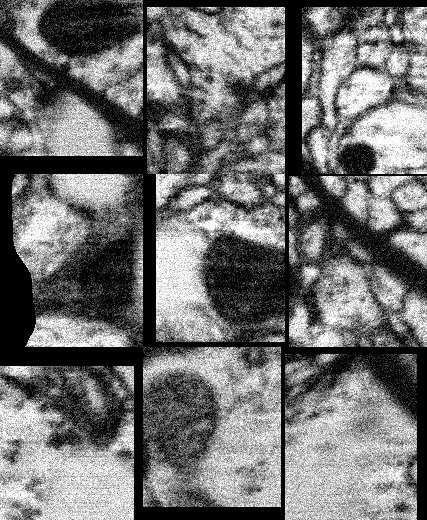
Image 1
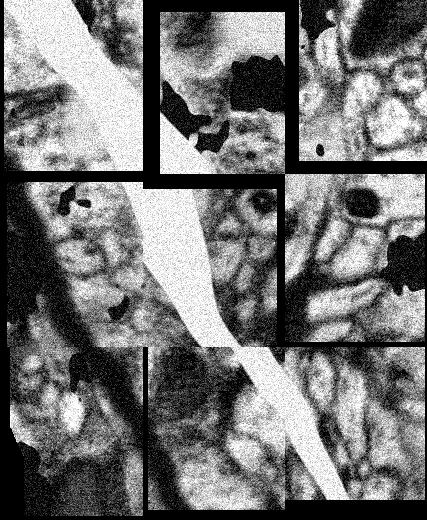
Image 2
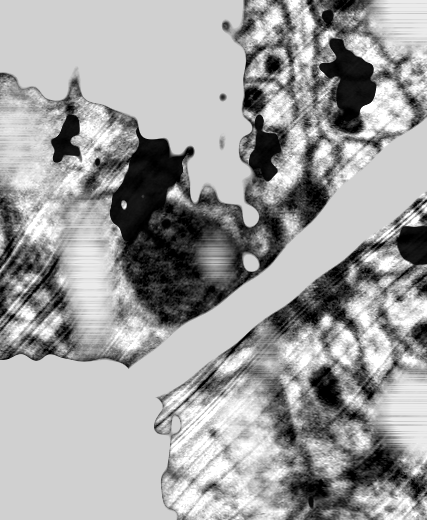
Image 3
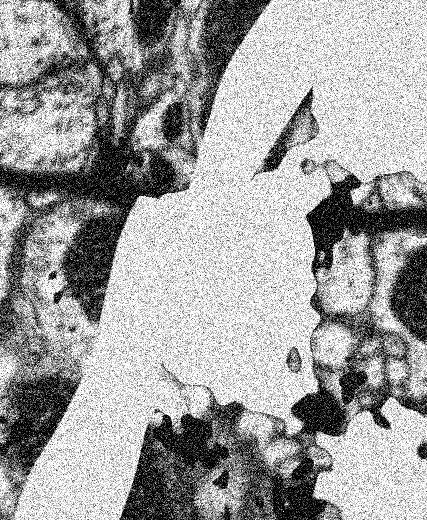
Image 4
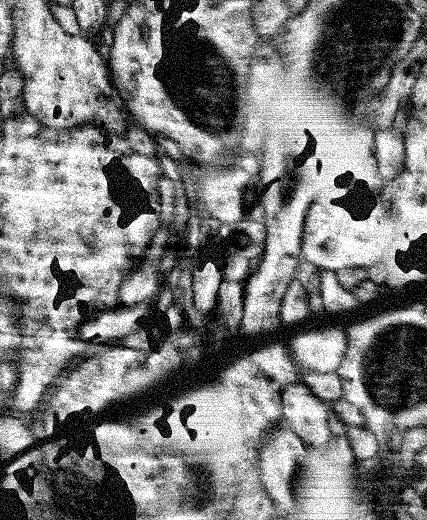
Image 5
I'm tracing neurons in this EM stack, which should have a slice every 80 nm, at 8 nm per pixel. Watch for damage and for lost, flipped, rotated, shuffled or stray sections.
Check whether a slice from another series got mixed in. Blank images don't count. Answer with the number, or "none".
none

